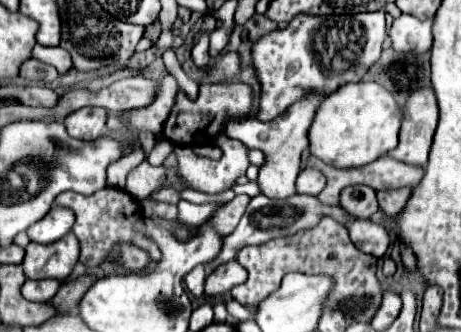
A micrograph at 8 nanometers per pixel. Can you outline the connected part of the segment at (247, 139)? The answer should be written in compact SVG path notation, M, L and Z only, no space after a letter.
M311 92L303 102L297 102L291 106L285 114L271 122L259 122L257 118L241 118L241 120L229 120L225 124L225 134L229 138L241 140L247 148L259 148L265 154L265 162L259 168L259 188L269 198L287 198L295 194L295 180L301 170L301 154L309 146L307 130L311 126L311 120L315 116L315 110L321 102L321 96L317 92Z

